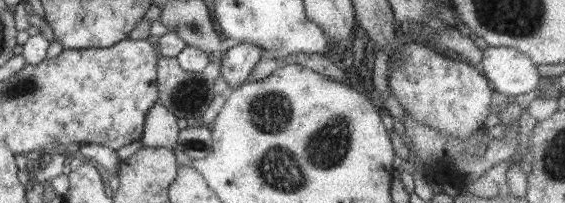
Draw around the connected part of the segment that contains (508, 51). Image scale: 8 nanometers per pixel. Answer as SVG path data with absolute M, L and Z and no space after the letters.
M490 47L482 52L483 76L493 91L503 95L520 95L532 91L541 79L532 59L509 47Z

